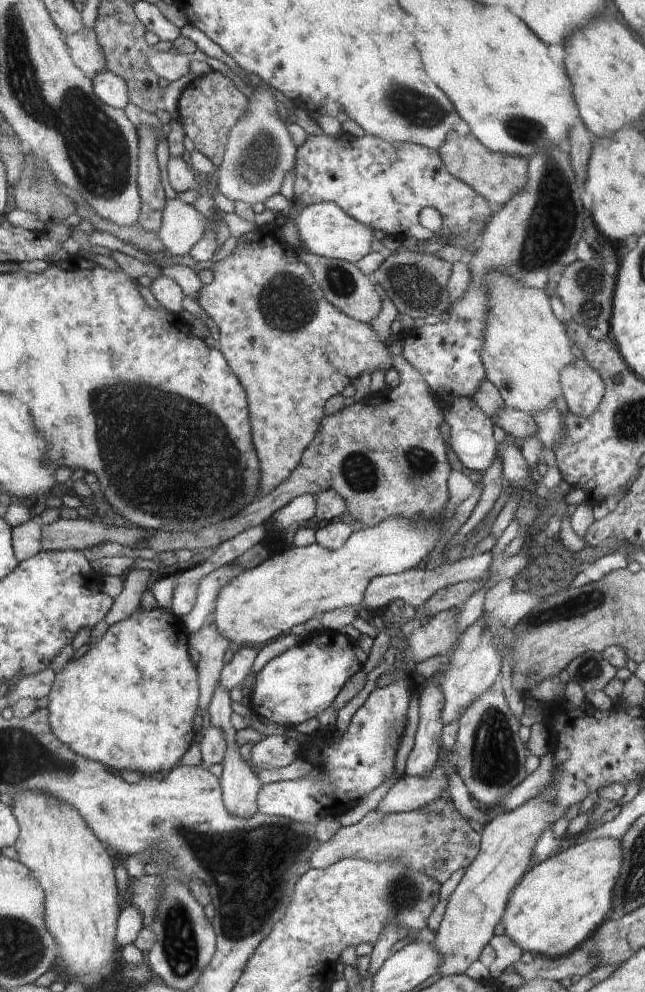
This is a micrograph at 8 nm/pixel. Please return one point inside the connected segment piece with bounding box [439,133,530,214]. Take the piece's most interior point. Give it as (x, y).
(497, 177)

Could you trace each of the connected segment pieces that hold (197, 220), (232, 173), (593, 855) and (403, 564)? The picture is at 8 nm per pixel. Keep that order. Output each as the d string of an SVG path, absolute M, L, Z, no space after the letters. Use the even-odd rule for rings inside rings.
M179 197L170 199L164 210L164 226L160 236L167 251L178 256L192 255L194 247L206 236L208 220L195 204L188 204Z
M255 78L250 80L250 87L253 94L248 101L248 110L238 118L228 140L224 162L217 171L219 191L228 200L246 203L248 209L254 204L264 204L268 198L280 193L284 176L292 170L297 158L296 144L278 114L276 101L282 97ZM256 86L258 89L254 91L252 87Z
M594 838L550 856L530 867L515 886L504 909L502 924L508 938L523 952L545 958L566 956L578 948L602 922L612 906L616 881L623 868L621 840Z
M456 512L448 514L448 522L440 522L434 526L416 526L416 522L408 520L406 516L394 516L384 518L383 522L376 526L356 527L356 531L336 550L328 550L318 543L312 543L306 547L290 547L282 554L269 557L263 563L250 569L244 574L236 576L234 582L230 582L218 598L216 612L212 616L212 623L218 626L218 630L234 642L235 649L242 646L256 647L258 644L269 644L274 640L289 633L292 626L304 624L310 618L319 621L326 612L338 610L363 608L363 597L367 586L379 576L389 574L402 574L407 570L423 566L430 552L442 540L445 530L451 525Z

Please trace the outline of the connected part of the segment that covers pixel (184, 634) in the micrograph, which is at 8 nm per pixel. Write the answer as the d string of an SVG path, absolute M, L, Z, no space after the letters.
M140 606L140 610L136 610L136 614L132 614L128 620L120 620L118 624L109 627L103 639L92 647L81 659L69 663L57 674L54 690L49 696L51 701L49 709L51 712L51 724L55 730L56 736L64 742L72 746L72 750L76 750L78 754L84 754L86 758L92 758L96 762L102 762L110 770L121 774L124 770L138 770L145 776L156 776L160 772L172 772L176 766L182 764L184 756L191 750L196 740L196 728L194 728L194 720L196 715L200 714L201 704L201 684L200 672L192 660L190 654L191 635L185 617L177 615L171 609L164 609L161 606L151 610L147 610Z

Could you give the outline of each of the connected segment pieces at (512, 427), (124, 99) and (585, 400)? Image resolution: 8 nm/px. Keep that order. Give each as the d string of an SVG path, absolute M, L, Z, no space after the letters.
M506 404L499 408L490 420L493 422L493 426L499 426L505 430L511 439L526 440L528 436L537 434L538 426L532 415L514 410L514 408L508 408Z
M102 71L97 74L94 81L96 92L105 103L120 110L130 106L131 90L125 78L110 71Z
M584 359L566 366L560 372L560 386L568 410L576 416L590 418L605 393L605 384L600 374Z

